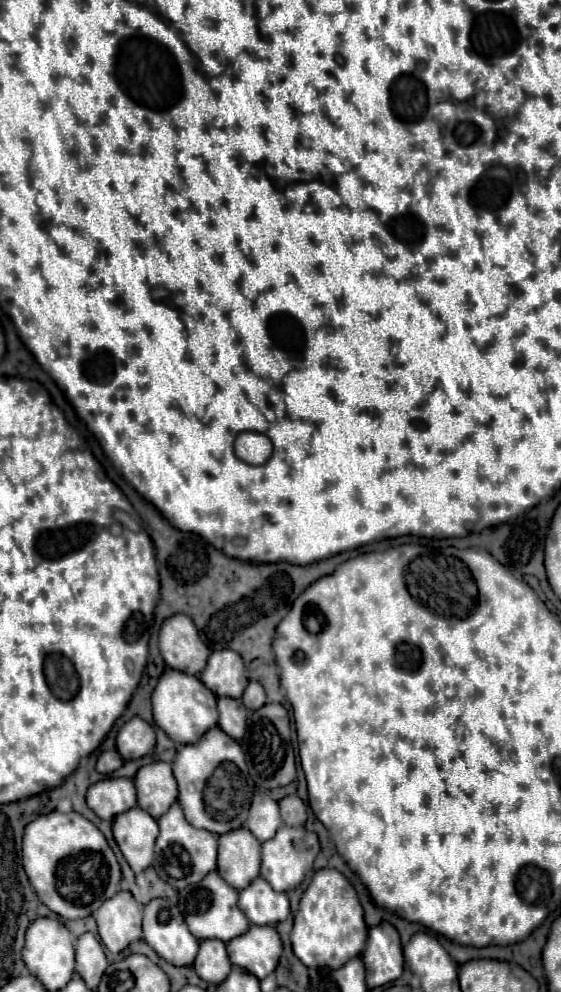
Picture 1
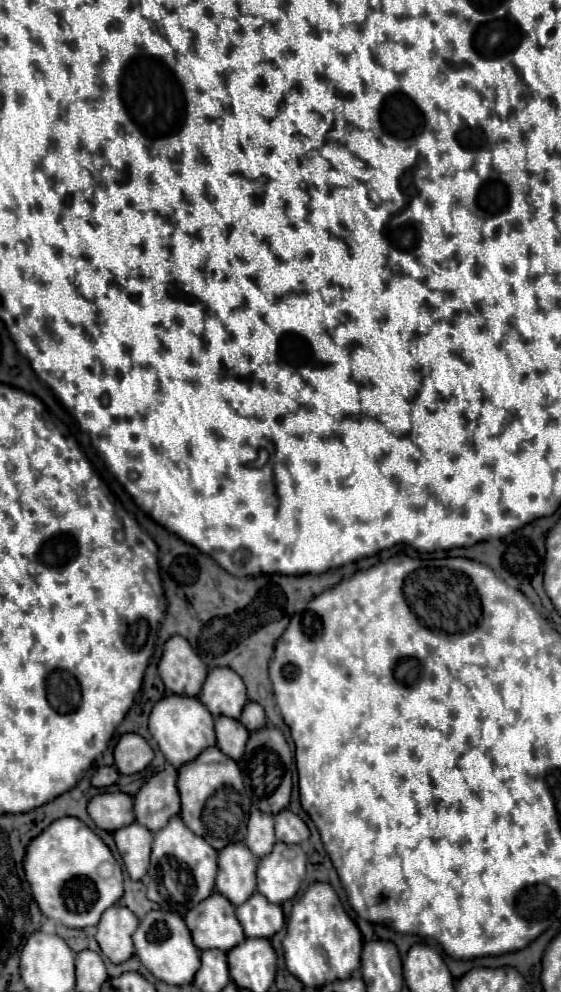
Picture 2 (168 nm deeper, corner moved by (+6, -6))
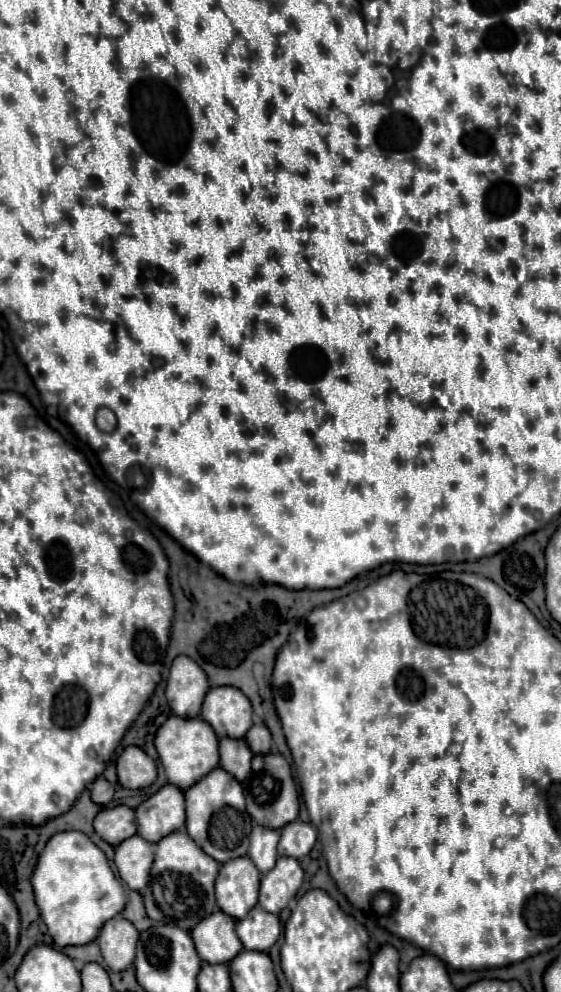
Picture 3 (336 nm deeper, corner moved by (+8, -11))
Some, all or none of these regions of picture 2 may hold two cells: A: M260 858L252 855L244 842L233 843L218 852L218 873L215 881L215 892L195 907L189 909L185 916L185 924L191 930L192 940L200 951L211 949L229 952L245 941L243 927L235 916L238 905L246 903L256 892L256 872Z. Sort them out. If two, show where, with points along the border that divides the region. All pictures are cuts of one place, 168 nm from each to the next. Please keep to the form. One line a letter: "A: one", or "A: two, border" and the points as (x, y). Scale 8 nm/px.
A: two, border (215, 891), (222, 894), (236, 907)

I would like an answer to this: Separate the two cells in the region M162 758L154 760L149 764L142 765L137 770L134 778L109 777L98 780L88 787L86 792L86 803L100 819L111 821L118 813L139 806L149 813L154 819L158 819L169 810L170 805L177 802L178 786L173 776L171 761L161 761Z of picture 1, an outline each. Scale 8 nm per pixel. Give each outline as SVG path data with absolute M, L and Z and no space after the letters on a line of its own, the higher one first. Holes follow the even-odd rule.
M154 760L142 765L134 775L137 806L158 819L177 802L178 786L173 776L171 761Z
M109 777L88 787L86 803L100 819L111 821L118 813L137 806L133 778Z

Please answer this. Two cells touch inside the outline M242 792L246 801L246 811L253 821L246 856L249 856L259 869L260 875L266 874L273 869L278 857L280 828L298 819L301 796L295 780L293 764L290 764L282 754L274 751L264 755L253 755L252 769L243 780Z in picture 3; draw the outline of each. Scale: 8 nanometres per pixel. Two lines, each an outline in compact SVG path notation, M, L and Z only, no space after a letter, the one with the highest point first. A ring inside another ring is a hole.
M269 751L264 755L253 755L252 769L242 783L242 792L246 801L246 811L251 815L253 823L261 827L280 831L286 824L297 820L301 796L295 780L293 764L282 754Z
M253 823L246 856L249 856L253 864L259 869L260 875L266 874L275 866L279 840L280 831Z

